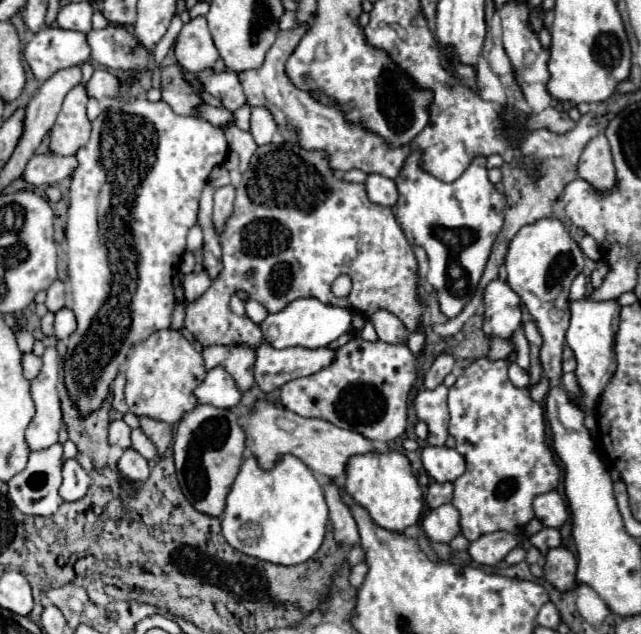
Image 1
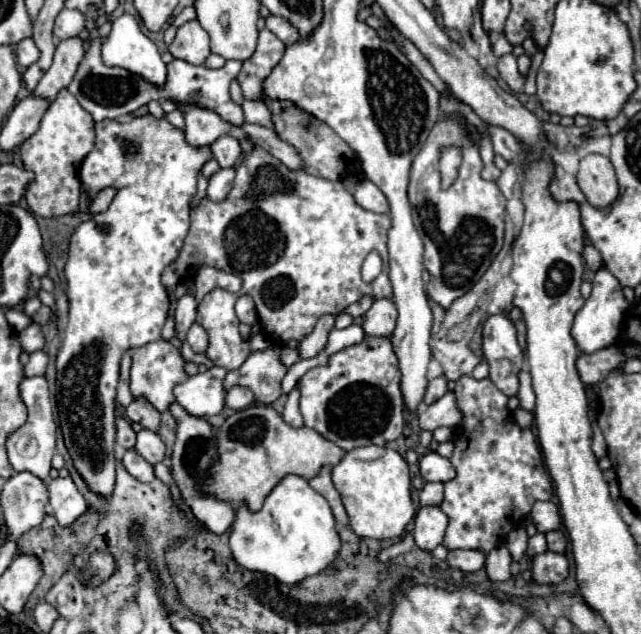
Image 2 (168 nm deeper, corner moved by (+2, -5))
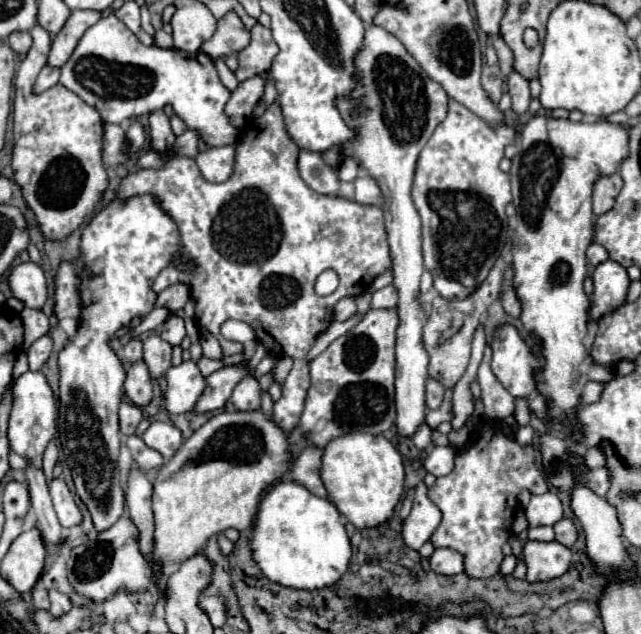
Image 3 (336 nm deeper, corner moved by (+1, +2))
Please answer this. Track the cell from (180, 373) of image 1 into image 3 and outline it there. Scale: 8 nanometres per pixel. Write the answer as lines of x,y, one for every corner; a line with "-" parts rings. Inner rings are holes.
150,335
144,341
144,361
152,377
160,377
166,373
166,369
170,369
172,365
170,357
172,357
172,347
158,335

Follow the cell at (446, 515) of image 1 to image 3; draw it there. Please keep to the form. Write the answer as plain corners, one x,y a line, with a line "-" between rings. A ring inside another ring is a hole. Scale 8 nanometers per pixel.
418,483
416,487
416,495
414,495
414,505
410,515
402,521
402,539
404,543
418,551
434,533
434,529
438,527
438,521
442,519
440,509
426,497
426,485

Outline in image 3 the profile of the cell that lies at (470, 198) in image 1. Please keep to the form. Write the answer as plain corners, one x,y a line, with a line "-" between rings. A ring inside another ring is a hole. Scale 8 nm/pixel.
458,101
448,103
448,117
436,127
430,141
418,157
416,177
412,185
412,199
422,219
422,251
424,265
434,277
434,289
444,299
466,299
474,289
486,279
494,261
498,259
506,239
508,239
508,219
506,205
512,203
510,195
510,175
498,169
504,157
504,147
516,141
516,131
510,125
488,125
476,113
466,109

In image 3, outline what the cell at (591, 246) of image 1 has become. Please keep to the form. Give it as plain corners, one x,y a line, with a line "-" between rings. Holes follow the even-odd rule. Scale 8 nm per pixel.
594,241
586,251
586,259
588,259
588,263
592,263
596,267
596,265
600,265
600,263
604,263
608,259
608,251
600,243

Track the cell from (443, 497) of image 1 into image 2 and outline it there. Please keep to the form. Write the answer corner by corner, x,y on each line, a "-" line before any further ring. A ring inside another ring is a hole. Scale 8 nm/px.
427,482
421,490
421,506
439,506
443,502
443,484
441,482

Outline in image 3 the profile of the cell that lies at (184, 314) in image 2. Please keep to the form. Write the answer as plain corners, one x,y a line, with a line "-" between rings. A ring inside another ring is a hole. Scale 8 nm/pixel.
170,317
162,327
160,327
160,337
164,341
168,341
172,347
180,345
182,339
186,337
186,329
184,329
184,321
180,317

